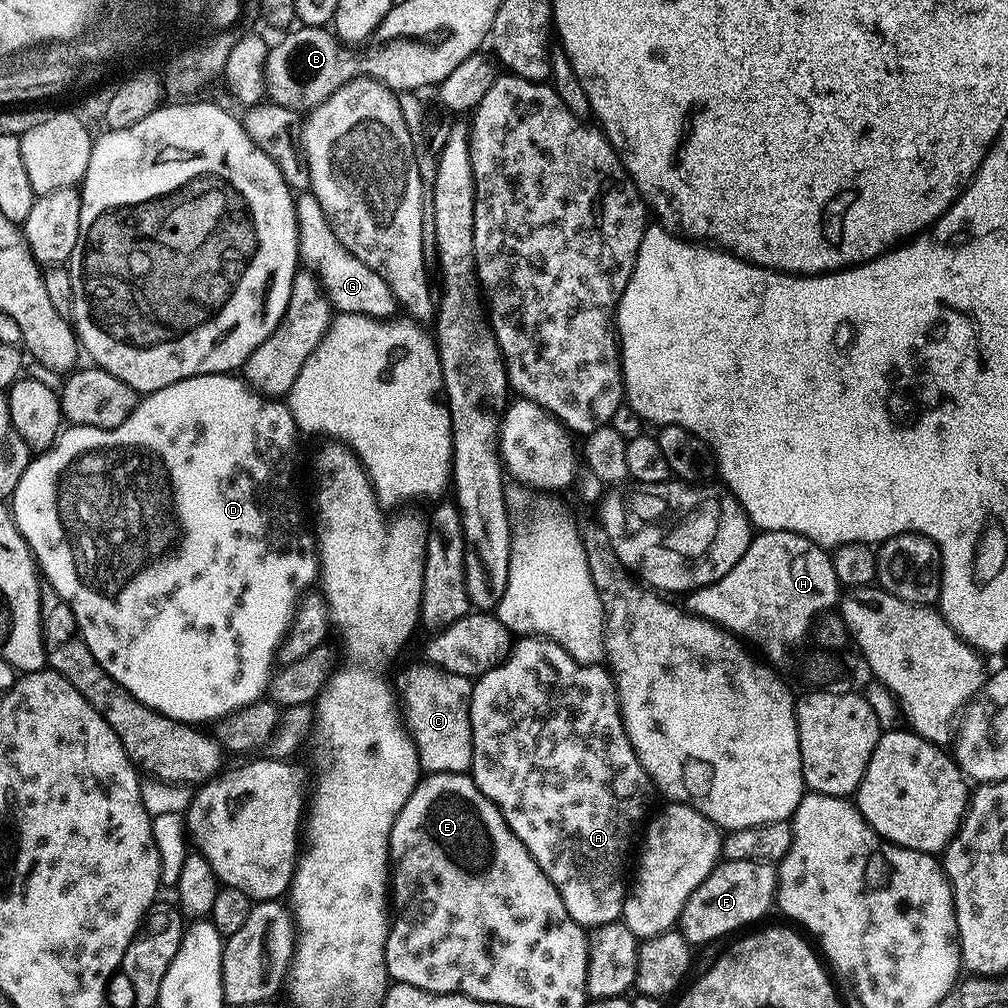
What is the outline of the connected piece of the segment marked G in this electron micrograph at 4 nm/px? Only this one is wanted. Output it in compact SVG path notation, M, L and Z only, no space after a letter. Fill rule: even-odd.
M310 190L301 191L297 196L300 197L295 197L294 203L300 251L298 260L311 275L319 280L320 287L324 289L324 295L328 297L329 305L340 314L349 312L377 318L395 317L398 303L390 286L376 270L366 266L361 259L346 250L346 246L342 246L326 218L326 210L322 210L322 202L318 202L318 198Z

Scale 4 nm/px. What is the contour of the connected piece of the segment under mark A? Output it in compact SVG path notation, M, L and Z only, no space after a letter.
M525 636L517 639L513 643L511 652L507 658L498 666L494 666L489 672L483 672L481 676L472 685L472 701L470 702L470 722L472 723L472 767L470 775L472 781L478 786L478 790L482 790L482 794L486 794L486 798L490 798L498 806L498 810L504 815L504 820L510 826L510 830L522 842L522 846L526 846L528 853L534 858L534 862L538 862L538 866L546 874L546 878L550 878L550 882L554 882L554 886L558 890L558 894L562 898L562 902L566 906L566 910L570 914L570 918L574 918L582 926L595 926L598 924L610 924L621 919L624 910L624 898L626 895L626 876L624 880L624 867L628 864L628 851L632 848L632 835L645 823L648 812L648 795L653 795L654 785L652 779L646 774L646 770L636 757L636 751L632 748L628 735L624 730L624 720L620 717L620 701L616 698L616 684L612 681L612 673L603 667L594 664L580 664L574 658L570 658L570 654L566 654L566 650L562 650L552 640L545 640L534 636Z

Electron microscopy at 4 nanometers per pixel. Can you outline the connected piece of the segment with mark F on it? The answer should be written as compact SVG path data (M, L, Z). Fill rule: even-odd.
M724 860L690 894L680 911L678 930L692 946L716 940L743 924L762 919L768 907L773 907L775 894L776 870L771 863Z

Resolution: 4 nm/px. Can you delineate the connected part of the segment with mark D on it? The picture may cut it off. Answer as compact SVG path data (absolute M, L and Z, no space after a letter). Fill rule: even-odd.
M232 374L194 376L186 378L182 382L174 382L174 386L166 386L157 392L149 392L137 403L136 409L130 414L130 418L126 418L126 422L122 422L116 428L65 427L60 435L57 436L56 443L52 447L33 455L29 459L26 470L10 497L10 511L12 519L16 522L16 528L22 534L24 541L28 543L29 548L32 549L33 557L39 571L42 573L43 579L54 586L54 590L58 590L60 597L67 602L72 613L76 615L76 627L80 637L86 642L90 654L94 654L94 658L98 658L98 662L106 670L106 674L110 674L123 688L130 690L130 694L134 694L134 698L138 698L146 706L150 706L170 718L185 722L200 722L196 720L215 721L225 716L226 713L233 712L247 704L256 703L257 700L265 695L268 678L274 668L276 647L280 644L280 639L284 637L284 631L288 629L288 623L292 621L292 611L296 609L298 599L296 588L304 588L300 590L311 589L308 587L311 584L313 587L314 581L318 576L316 541L313 533L309 529L308 532L304 529L304 520L300 517L299 506L296 505L296 492L291 488L292 463L296 460L296 436L298 437L298 429L294 418L290 414L287 403L281 402L276 398L265 398L253 392L243 379L237 378L235 380L236 378Z

